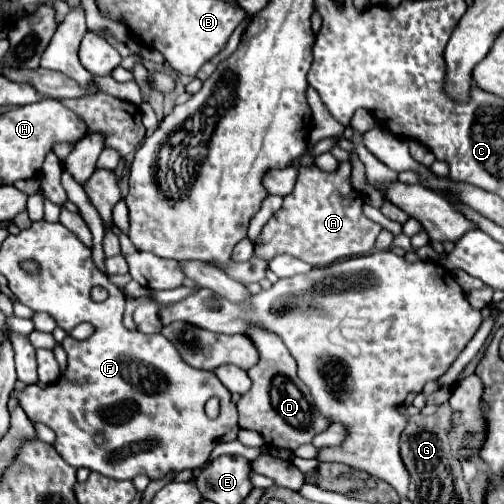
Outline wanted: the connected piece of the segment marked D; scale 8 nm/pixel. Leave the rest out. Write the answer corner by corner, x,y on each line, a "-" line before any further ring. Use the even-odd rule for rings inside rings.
254,327
248,331
260,351
260,363
248,371
254,381
250,391
238,401
240,427
258,431
268,447
296,451
300,445
312,443
312,439
330,427
330,419
324,417
312,401
310,389
296,375
296,361
278,335

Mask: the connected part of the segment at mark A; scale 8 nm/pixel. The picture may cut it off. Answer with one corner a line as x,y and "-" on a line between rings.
342,161
336,171
326,173
312,167
300,167
294,191
284,197
282,209
264,225
256,237
254,255
274,259
276,255
298,257
312,267
326,267
344,257
364,255
374,247
382,226
362,213
364,195
350,185
350,163

